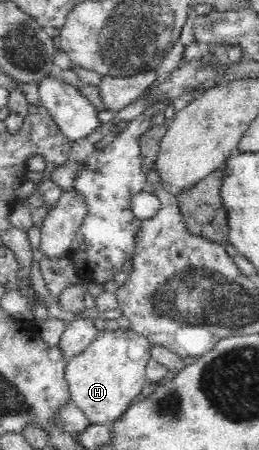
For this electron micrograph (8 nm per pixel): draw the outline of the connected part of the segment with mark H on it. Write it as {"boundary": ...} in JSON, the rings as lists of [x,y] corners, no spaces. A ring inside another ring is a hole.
{"boundary":[[[105,329],[98,331],[95,341],[81,355],[66,361],[65,378],[71,399],[87,415],[91,425],[113,426],[139,400],[137,397],[148,382],[146,369],[152,359],[151,347],[149,339],[133,329]]]}

